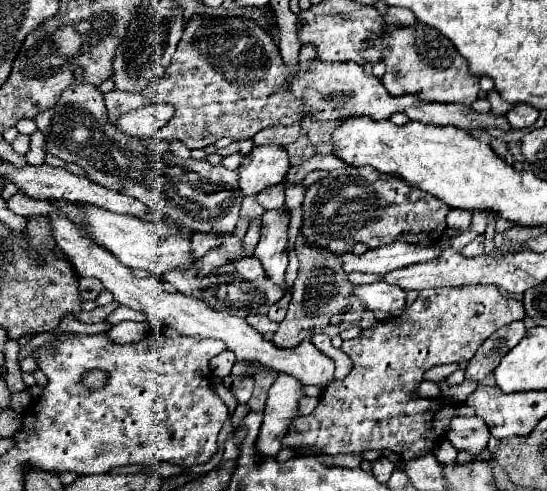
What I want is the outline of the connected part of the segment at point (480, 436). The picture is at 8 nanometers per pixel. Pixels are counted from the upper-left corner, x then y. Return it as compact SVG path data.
M452 417L446 439L460 451L480 453L488 441L488 427L480 417Z

